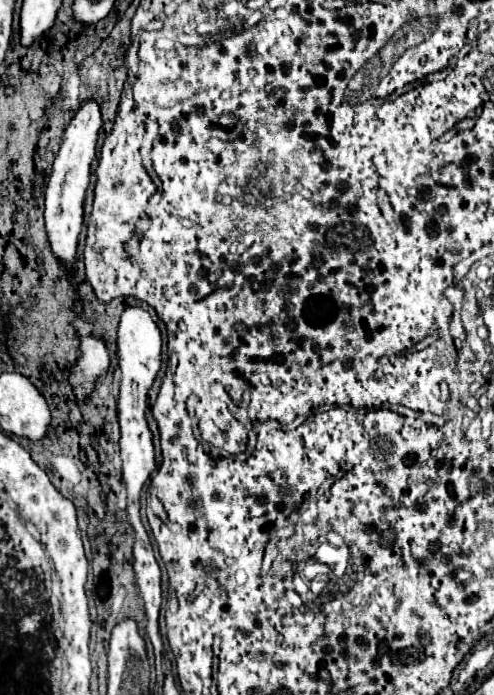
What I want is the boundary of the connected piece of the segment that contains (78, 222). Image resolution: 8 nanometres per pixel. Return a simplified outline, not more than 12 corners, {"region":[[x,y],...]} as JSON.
{"region":[[85,99],[65,127],[45,191],[51,249],[67,269],[103,125]]}

